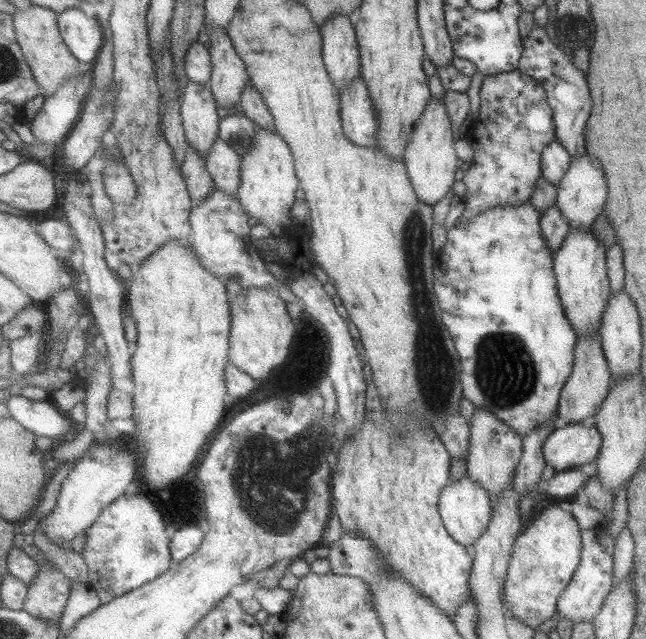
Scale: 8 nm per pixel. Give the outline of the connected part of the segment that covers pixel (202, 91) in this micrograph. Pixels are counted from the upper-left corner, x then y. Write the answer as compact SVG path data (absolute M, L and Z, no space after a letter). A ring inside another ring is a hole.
M191 80L182 100L182 114L189 144L202 156L209 157L221 138L219 101L210 84L202 86Z

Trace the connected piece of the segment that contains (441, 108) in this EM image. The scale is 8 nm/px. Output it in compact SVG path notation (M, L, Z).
M443 98L433 100L421 118L421 125L419 130L415 132L415 139L411 142L411 146L407 148L405 158L413 185L424 204L433 207L436 202L440 202L448 194L448 190L454 184L454 174L456 174L458 162L461 162L458 157L456 150L454 150L452 128Z

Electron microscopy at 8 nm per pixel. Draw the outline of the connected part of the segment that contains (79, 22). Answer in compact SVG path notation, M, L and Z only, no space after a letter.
M71 8L59 15L59 24L72 52L92 71L106 43L100 20L90 18L81 8Z

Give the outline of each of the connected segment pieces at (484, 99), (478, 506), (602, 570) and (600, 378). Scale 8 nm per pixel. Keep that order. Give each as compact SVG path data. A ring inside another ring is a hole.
M519 68L510 72L499 72L492 76L486 75L479 88L481 107L474 126L474 158L473 165L465 172L463 182L467 194L465 209L457 220L467 222L477 214L496 206L516 206L529 201L536 181L541 177L541 156L543 150L555 139L553 110L548 104L545 88L532 76L524 74Z
M465 476L456 482L449 481L445 486L440 496L439 513L442 514L443 523L450 535L470 549L483 536L490 524L493 514L492 501L490 501L490 496L485 488L482 488L475 480Z
M596 526L591 529L584 529L581 532L581 561L576 569L571 583L564 589L557 602L557 612L555 616L565 616L577 622L593 622L600 609L605 604L606 597L613 590L613 554L616 539L611 539L605 533L606 527Z
M598 332L587 334L587 336L579 336L574 354L575 362L574 367L572 367L572 375L570 375L561 391L558 418L555 423L557 428L563 428L571 422L583 421L586 416L598 415L598 411L606 401L611 388L612 377L610 377L608 361L604 356Z

